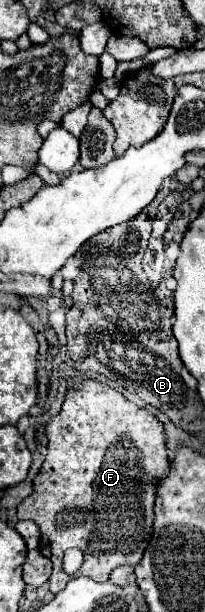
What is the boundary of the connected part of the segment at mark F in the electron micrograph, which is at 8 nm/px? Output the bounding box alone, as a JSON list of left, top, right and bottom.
[17,381,169,593]

